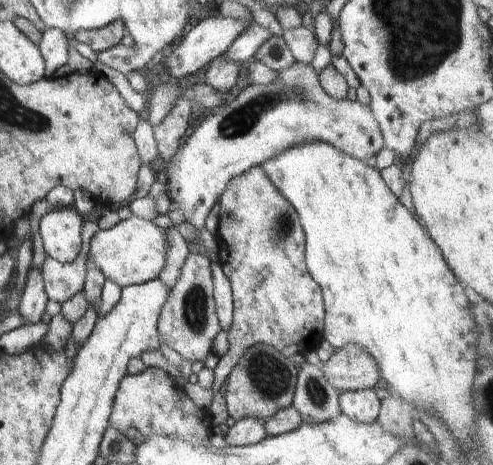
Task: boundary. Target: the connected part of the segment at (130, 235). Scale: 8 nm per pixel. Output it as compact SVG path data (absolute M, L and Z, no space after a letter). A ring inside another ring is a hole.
M132 215L120 221L113 228L97 232L91 239L88 260L104 274L106 280L116 282L120 288L144 284L158 279L159 273L166 266L168 254L167 228L158 228L153 221Z

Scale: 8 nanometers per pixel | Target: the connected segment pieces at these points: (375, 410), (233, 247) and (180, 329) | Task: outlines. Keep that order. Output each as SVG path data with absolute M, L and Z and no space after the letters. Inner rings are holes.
M374 389L356 390L356 392L341 392L339 394L341 413L358 424L372 424L377 421L381 401Z
M253 166L248 172L232 178L218 202L219 226L215 236L218 243L218 263L232 289L233 321L228 330L228 352L224 356L219 356L220 360L213 369L214 386L211 389L214 398L209 412L215 430L220 424L226 424L229 417L226 400L222 395L222 384L226 382L228 375L240 362L246 350L260 343L276 348L286 358L293 354L306 355L323 341L326 316L320 286L312 280L304 264L305 234L298 213L270 182L264 169L261 166Z
M190 253L186 258L180 278L171 288L171 294L168 294L168 300L160 312L158 330L165 345L190 362L202 362L208 355L213 354L214 339L222 328L213 295L211 260L207 256Z

